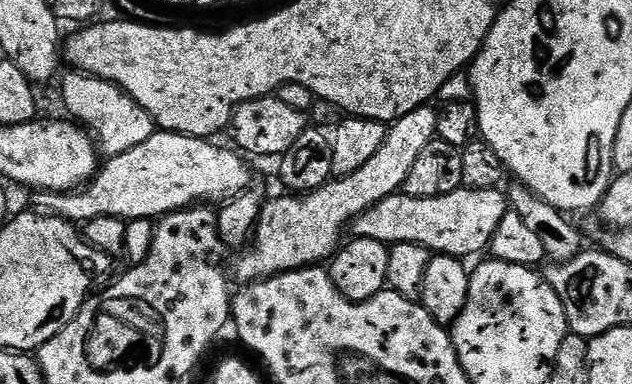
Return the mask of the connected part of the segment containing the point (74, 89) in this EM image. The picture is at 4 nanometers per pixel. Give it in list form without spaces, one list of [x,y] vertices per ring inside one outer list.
[[[70,73],[62,83],[62,103],[66,106],[65,114],[94,136],[101,154],[106,157],[136,149],[136,145],[148,141],[148,137],[152,137],[156,130],[154,118],[140,105],[136,105],[128,92],[120,90],[114,83],[97,79],[95,75]]]

